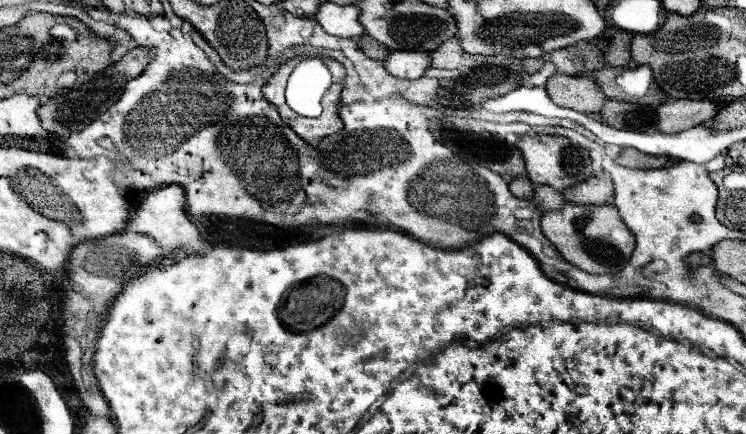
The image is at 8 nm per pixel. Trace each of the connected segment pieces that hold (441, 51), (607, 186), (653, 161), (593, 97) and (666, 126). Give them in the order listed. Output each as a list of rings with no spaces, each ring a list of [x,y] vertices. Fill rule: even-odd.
[[[450,38],[442,42],[436,50],[430,52],[430,66],[432,68],[448,68],[448,70],[466,70],[476,66],[476,56],[464,54],[462,48],[458,48],[458,40]]]
[[[600,172],[592,176],[590,180],[584,180],[582,184],[568,188],[564,192],[566,202],[572,204],[586,204],[586,206],[598,206],[598,204],[610,204],[614,196],[614,186],[608,172]]]
[[[624,148],[620,152],[620,156],[616,158],[618,164],[626,166],[626,168],[660,168],[666,166],[670,160],[666,156],[656,158],[656,156],[648,156],[648,154],[640,154],[634,148]]]
[[[552,74],[548,78],[548,96],[554,104],[584,114],[598,114],[606,96],[598,92],[592,76]]]
[[[674,100],[656,108],[656,128],[660,132],[682,132],[712,120],[716,104],[710,100]]]

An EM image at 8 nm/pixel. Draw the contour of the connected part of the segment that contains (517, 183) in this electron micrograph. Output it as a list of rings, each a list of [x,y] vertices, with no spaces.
[[[518,176],[510,182],[510,192],[516,196],[516,198],[532,198],[534,194],[534,186],[532,182],[526,178],[526,176]]]

